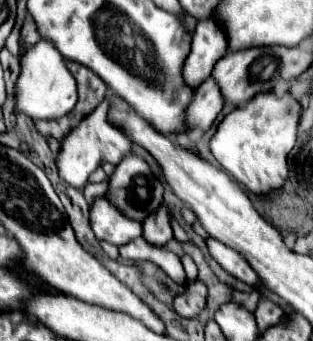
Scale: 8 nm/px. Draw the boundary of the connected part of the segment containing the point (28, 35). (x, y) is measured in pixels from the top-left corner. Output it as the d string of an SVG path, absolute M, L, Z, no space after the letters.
M26 17L24 29L22 29L22 41L24 41L26 47L30 47L32 43L36 43L36 39L40 39L40 35L36 31L36 25L32 23L32 17Z

